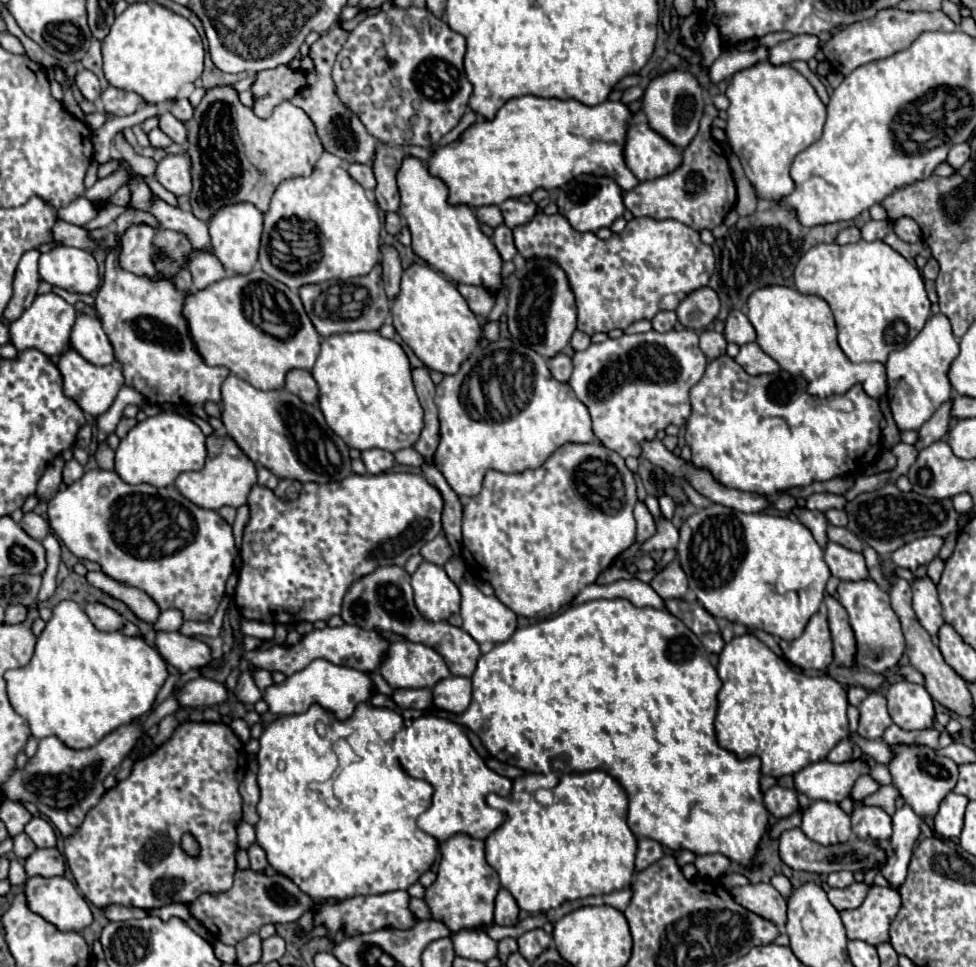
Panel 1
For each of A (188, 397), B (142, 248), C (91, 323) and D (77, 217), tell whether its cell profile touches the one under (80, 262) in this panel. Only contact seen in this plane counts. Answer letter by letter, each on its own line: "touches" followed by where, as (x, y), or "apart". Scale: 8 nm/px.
A: touches (99, 284)
B: apart
C: apart
D: apart

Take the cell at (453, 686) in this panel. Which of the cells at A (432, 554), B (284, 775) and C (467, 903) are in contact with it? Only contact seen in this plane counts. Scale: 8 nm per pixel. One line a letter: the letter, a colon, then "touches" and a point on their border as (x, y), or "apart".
A: apart
B: apart
C: apart

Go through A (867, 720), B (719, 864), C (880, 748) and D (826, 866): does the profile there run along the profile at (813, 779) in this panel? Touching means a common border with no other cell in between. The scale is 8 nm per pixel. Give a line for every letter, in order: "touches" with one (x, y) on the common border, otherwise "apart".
A: apart
B: apart
C: touches (871, 757)
D: apart

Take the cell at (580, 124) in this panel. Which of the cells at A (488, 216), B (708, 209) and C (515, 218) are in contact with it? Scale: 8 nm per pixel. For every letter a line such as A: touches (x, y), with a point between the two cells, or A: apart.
A: touches (487, 205)
B: touches (632, 187)
C: touches (508, 199)

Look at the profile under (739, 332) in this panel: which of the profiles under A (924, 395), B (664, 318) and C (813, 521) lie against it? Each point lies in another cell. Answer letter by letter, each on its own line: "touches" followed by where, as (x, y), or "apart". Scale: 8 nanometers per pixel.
A: apart
B: apart
C: apart

